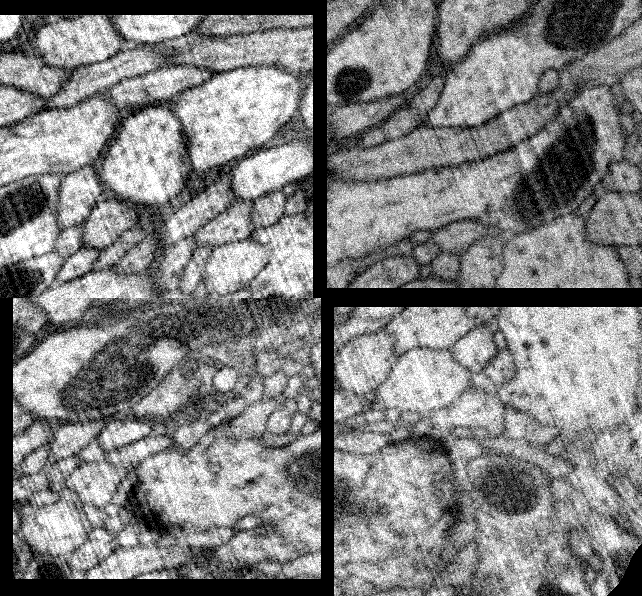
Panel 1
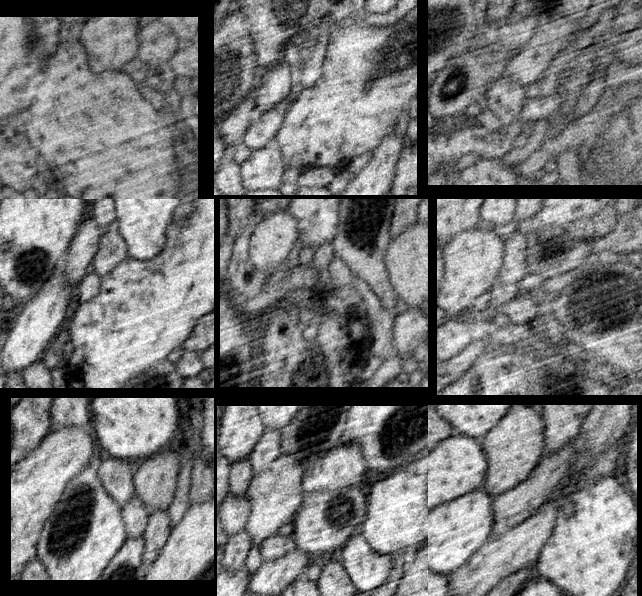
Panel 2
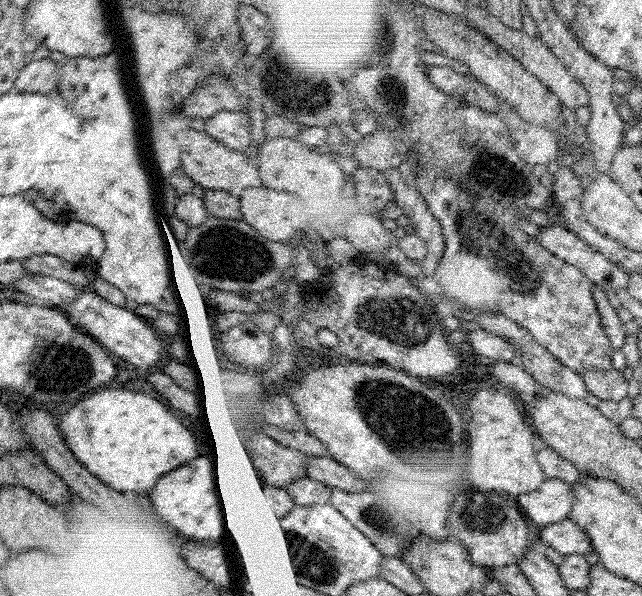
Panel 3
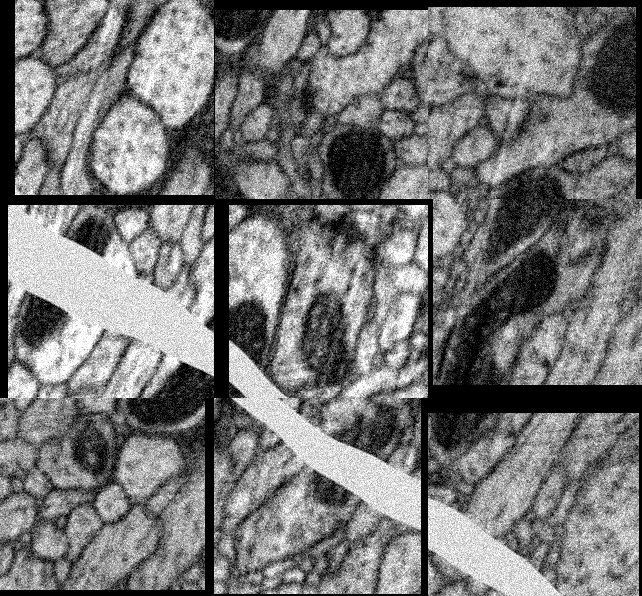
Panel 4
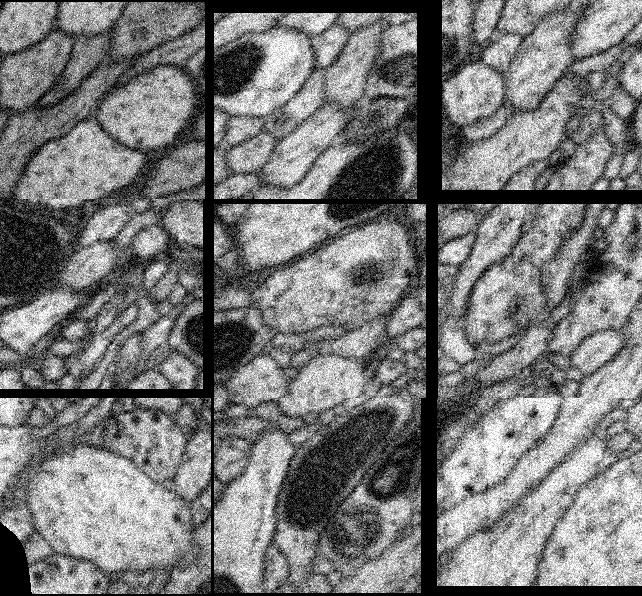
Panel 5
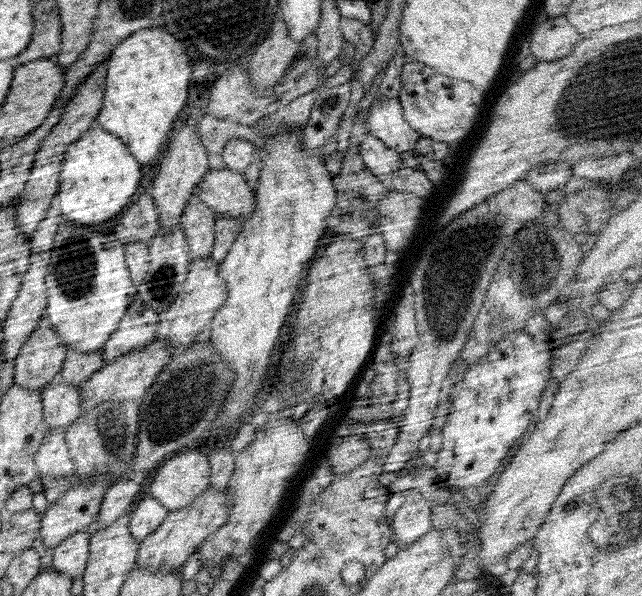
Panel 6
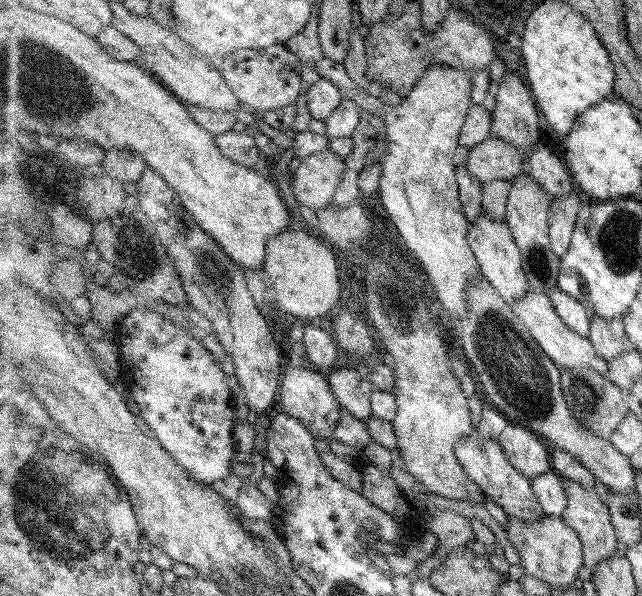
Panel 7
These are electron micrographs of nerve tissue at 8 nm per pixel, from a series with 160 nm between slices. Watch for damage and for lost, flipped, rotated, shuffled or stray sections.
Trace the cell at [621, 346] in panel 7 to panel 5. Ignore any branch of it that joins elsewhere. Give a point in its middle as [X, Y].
[328, 45]

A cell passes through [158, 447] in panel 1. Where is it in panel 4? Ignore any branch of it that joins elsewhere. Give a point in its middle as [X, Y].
[271, 469]

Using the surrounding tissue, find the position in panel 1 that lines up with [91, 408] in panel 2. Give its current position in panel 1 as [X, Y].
[115, 114]

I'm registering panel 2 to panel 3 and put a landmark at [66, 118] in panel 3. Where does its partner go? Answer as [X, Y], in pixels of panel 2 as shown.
[22, 29]

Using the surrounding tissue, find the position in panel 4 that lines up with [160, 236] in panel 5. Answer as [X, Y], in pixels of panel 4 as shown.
[245, 126]

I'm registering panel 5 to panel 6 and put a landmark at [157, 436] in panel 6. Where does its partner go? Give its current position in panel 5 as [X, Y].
[391, 103]

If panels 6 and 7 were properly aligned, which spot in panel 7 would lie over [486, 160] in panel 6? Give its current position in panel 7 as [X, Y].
[172, 161]

